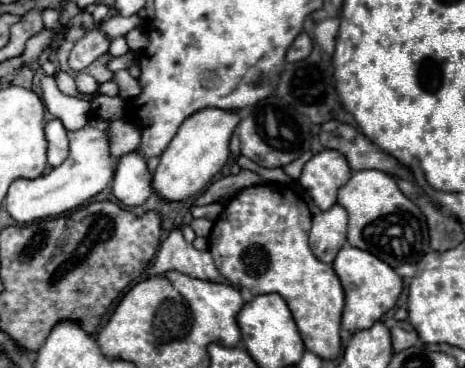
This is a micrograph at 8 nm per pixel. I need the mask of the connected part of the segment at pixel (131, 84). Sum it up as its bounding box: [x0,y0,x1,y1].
[112,70,140,100]

